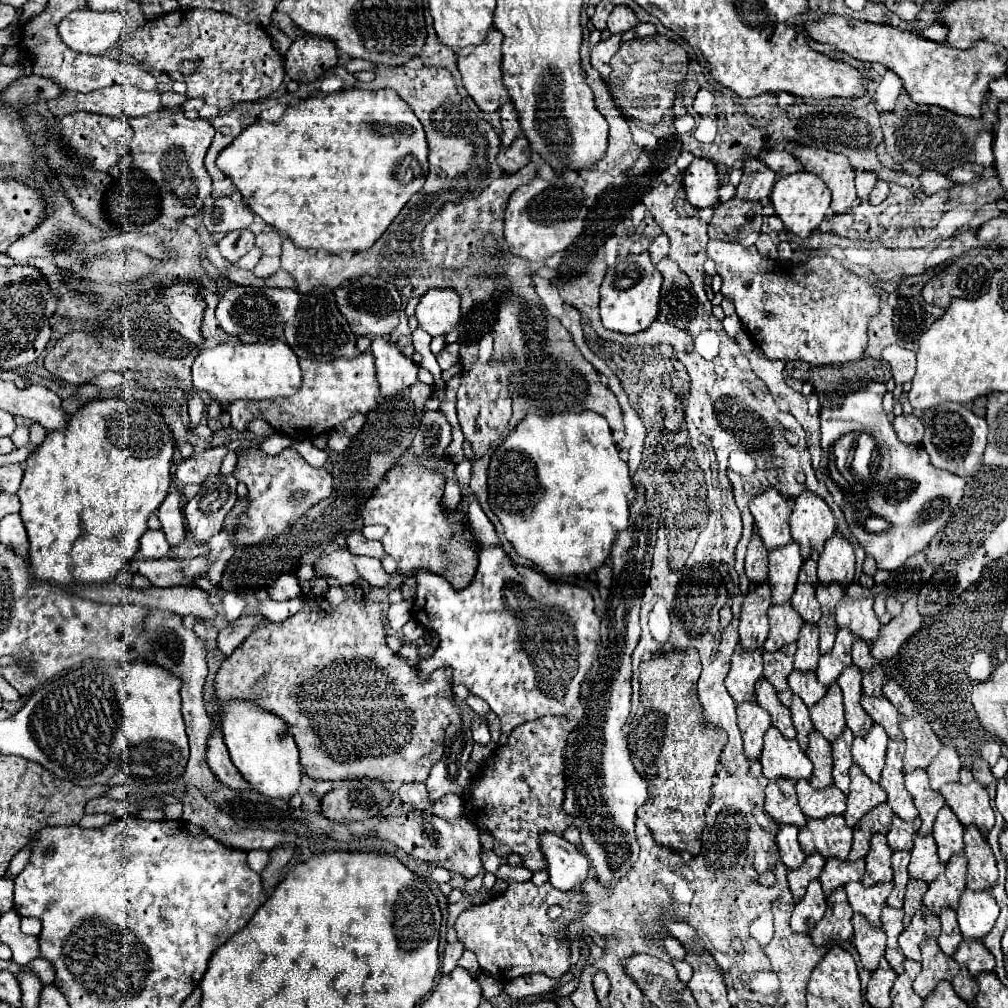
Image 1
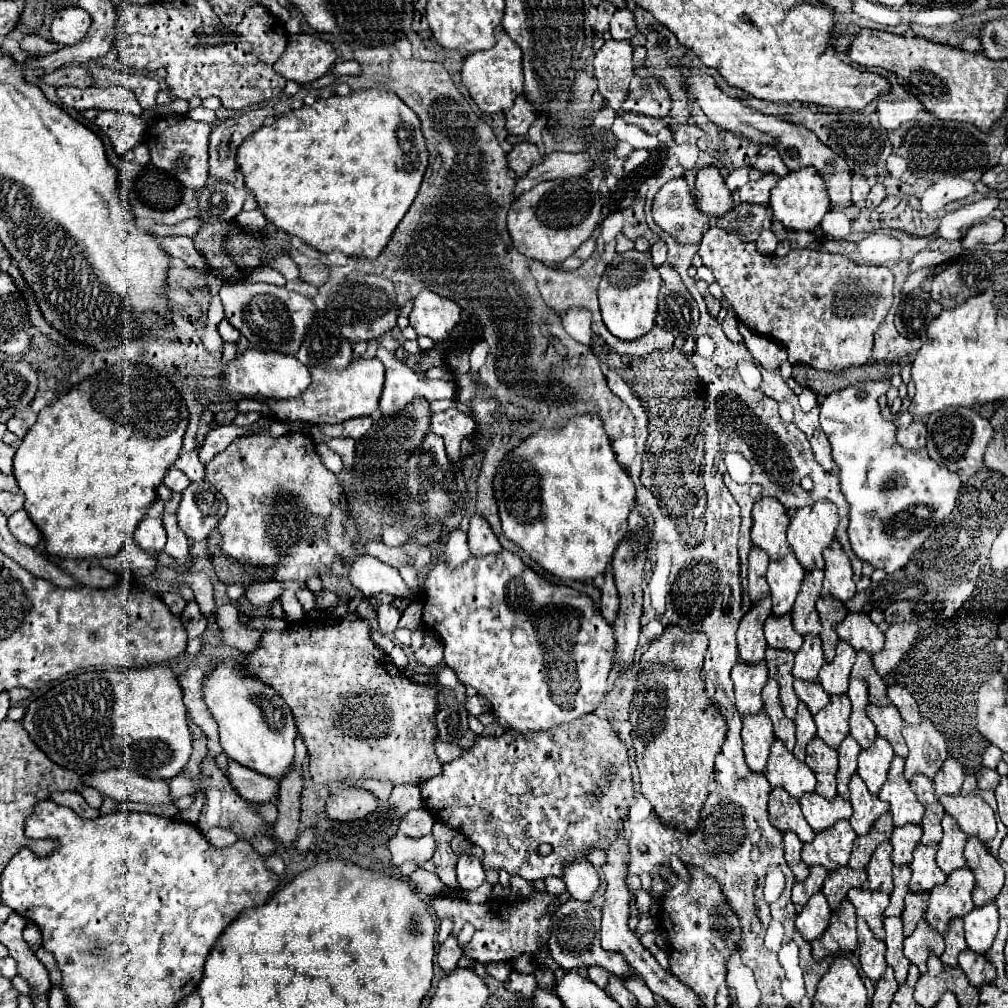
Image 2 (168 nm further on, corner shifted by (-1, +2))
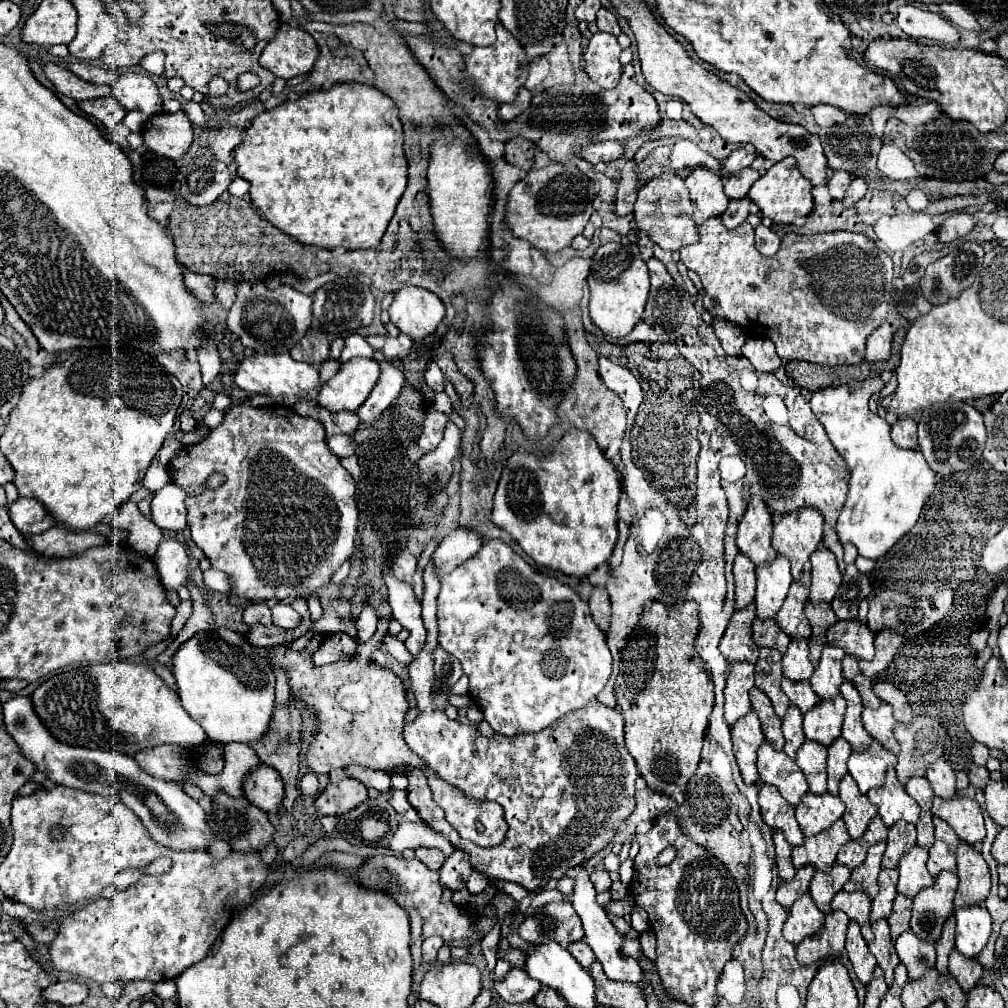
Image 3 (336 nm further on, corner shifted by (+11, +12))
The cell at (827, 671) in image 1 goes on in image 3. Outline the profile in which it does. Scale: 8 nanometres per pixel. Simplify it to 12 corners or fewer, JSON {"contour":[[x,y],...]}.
{"contour":[[826,645],[810,677],[822,699],[838,695],[844,681],[840,647]]}

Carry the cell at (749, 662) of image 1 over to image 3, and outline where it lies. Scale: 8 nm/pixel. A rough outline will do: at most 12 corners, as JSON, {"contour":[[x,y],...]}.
{"contour":[[730,663],[724,717],[734,725],[752,705],[752,663]]}

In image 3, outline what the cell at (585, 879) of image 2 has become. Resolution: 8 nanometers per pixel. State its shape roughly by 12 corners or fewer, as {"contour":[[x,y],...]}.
{"contour":[[584,865],[570,869],[572,901],[604,973],[640,983],[636,959],[622,957],[624,937],[596,903]]}

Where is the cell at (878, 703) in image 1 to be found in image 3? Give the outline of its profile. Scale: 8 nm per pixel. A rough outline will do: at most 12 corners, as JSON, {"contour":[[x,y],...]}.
{"contour":[[864,707],[864,729],[886,749],[898,755],[900,747],[892,735],[896,719],[892,707]]}

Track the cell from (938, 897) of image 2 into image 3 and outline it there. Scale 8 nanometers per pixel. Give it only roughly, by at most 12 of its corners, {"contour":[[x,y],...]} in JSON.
{"contour":[[952,871],[924,887],[912,905],[910,929],[934,943],[952,913],[958,877]]}

